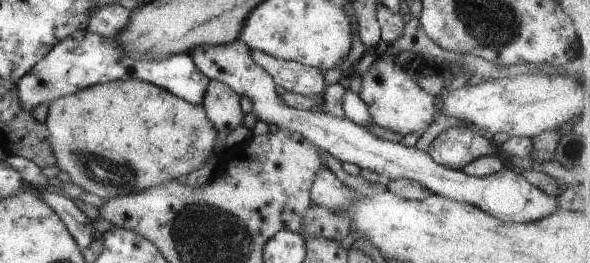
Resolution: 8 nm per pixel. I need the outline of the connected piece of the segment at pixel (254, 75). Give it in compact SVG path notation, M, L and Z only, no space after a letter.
M240 40L232 41L225 45L200 45L190 49L189 55L192 57L196 68L198 68L204 76L207 76L210 80L225 84L238 94L238 96L246 96L246 98L252 102L252 108L254 112L256 112L255 116L261 122L263 128L274 124L278 129L287 130L289 133L301 134L318 148L330 152L334 158L338 158L343 164L350 163L359 166L361 169L368 169L369 171L379 174L381 176L380 182L382 183L388 184L391 180L396 179L416 181L423 184L432 194L481 208L484 212L487 212L489 215L494 215L504 222L520 224L538 222L540 219L554 214L559 208L557 197L549 195L539 188L532 186L532 184L528 182L528 179L525 178L522 171L510 167L509 165L506 165L503 169L487 177L475 177L466 174L463 170L456 170L452 167L437 163L427 151L420 150L417 147L409 147L402 142L394 143L377 138L363 128L363 126L356 124L346 117L336 118L326 113L295 109L294 107L288 106L276 93L273 78L252 60L248 45Z

